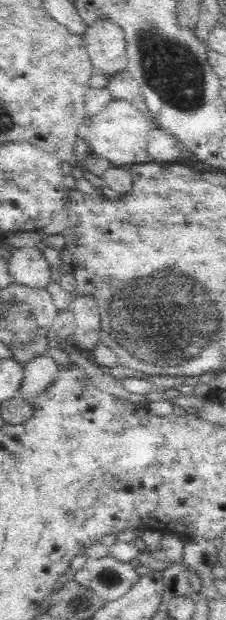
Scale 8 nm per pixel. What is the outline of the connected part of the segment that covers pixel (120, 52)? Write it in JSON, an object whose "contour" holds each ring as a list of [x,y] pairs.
{"contour":[[[99,19],[82,32],[87,42],[87,51],[93,71],[106,77],[127,70],[127,51],[124,33],[120,27],[104,19]]]}

